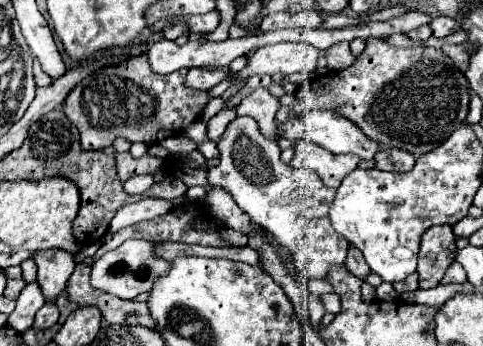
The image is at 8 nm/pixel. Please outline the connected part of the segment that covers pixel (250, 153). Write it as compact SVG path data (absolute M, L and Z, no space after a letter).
M237 116L227 126L217 146L221 150L221 164L207 170L207 182L231 192L241 210L289 250L303 278L325 280L333 266L345 266L349 242L345 242L329 222L329 206L335 198L335 188L327 188L313 170L293 170L279 160L281 150L277 140L265 138L257 122L249 116Z

